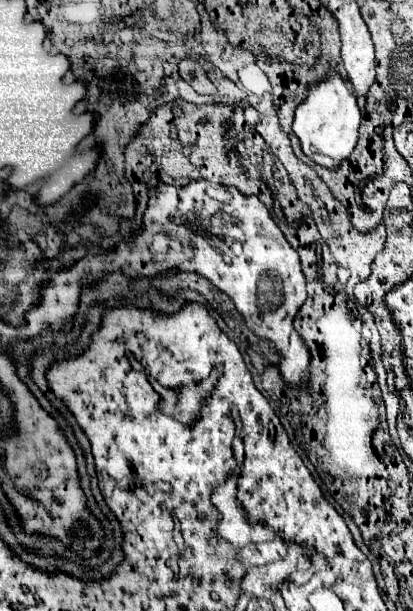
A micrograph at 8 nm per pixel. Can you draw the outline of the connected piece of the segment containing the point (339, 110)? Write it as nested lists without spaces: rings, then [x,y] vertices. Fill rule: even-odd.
[[[330,74],[324,82],[308,86],[308,98],[296,108],[292,132],[300,138],[302,152],[316,164],[336,170],[352,154],[358,140],[360,110],[356,96],[340,74]]]

